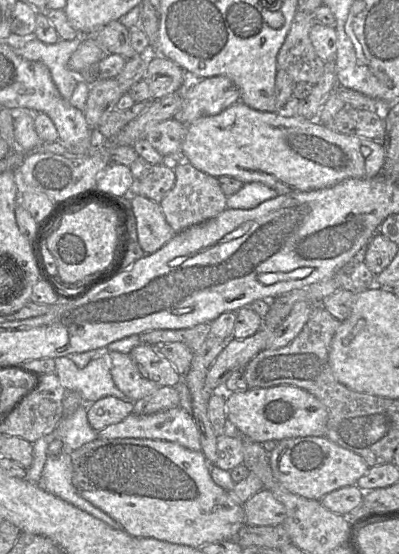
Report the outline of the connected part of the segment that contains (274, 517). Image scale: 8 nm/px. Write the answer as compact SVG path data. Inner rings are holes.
M267 489L254 494L243 504L246 525L277 526L284 522L286 510Z

